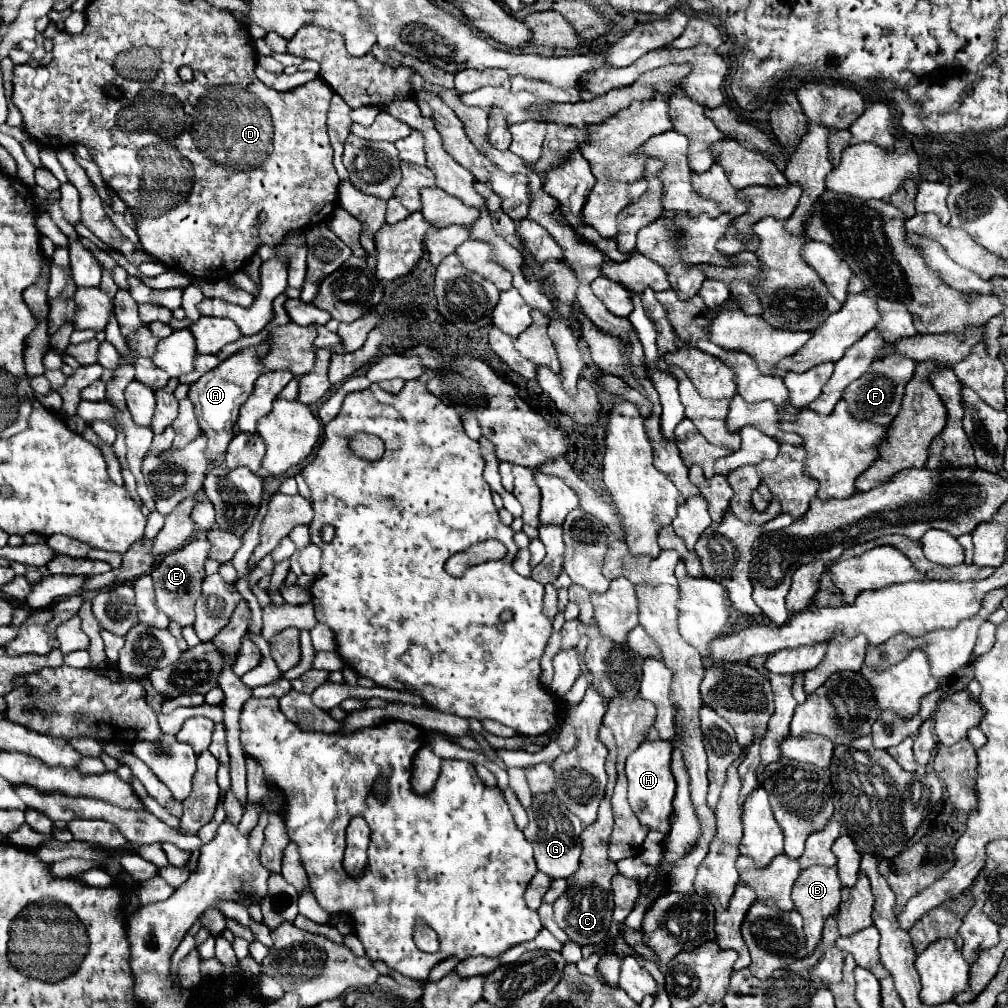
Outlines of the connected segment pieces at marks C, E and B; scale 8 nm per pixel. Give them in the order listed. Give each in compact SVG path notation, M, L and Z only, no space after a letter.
M602 724L600 732L598 732L602 744L608 748L608 758L606 758L606 772L608 772L608 786L606 786L606 794L602 798L598 808L596 822L586 826L584 832L580 834L580 844L582 844L582 856L580 856L580 868L574 876L568 878L568 890L554 902L554 920L558 922L558 926L568 934L568 938L580 946L588 946L588 944L600 944L610 930L612 924L612 890L610 890L610 880L614 874L618 874L618 868L612 860L608 860L606 848L608 848L608 840L612 834L614 826L614 817L612 808L610 808L610 796L616 784L616 742L612 736L612 730Z
M206 538L190 540L180 550L166 554L162 560L158 560L158 564L152 570L154 588L156 588L156 604L170 620L178 622L180 626L194 624L194 602L200 596L200 584L202 584L202 578L206 576L204 562L208 558L210 546L212 544L208 544Z
M810 866L798 876L798 880L794 884L794 890L792 890L792 900L794 900L796 910L804 918L804 934L806 934L806 950L808 950L808 954L814 952L818 940L822 938L824 920L838 912L840 892L842 892L842 884L840 884L836 866Z

